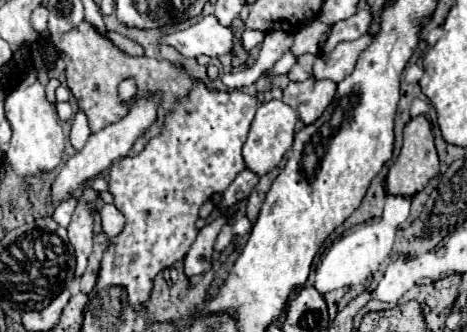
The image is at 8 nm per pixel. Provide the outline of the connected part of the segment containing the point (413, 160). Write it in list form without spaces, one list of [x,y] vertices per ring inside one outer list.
[[[421,114],[411,118],[411,122],[405,126],[403,132],[403,148],[399,158],[393,162],[393,166],[389,168],[387,174],[387,192],[397,196],[413,196],[419,190],[425,188],[425,184],[439,174],[439,158],[437,158],[437,150],[435,150],[435,142],[433,142],[433,132],[431,132],[431,124],[429,120]]]

